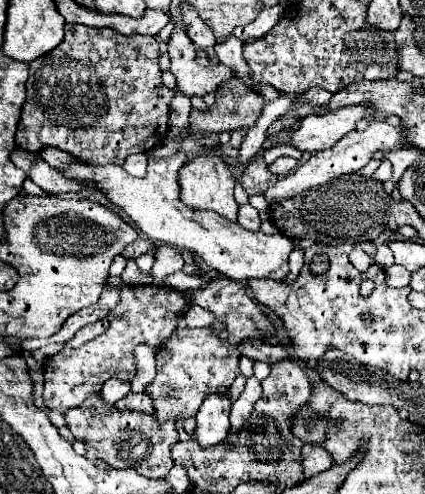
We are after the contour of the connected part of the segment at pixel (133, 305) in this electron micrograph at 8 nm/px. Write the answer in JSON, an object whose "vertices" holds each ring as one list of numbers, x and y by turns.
{"vertices":[[154,284,152,286,124,286,122,294,120,294,120,302,108,312,110,328,102,336,82,344,80,348,64,348,58,354,46,358,46,362,44,362,44,378,46,378,44,380,44,404,52,410,66,412,66,410,82,404,90,394,98,392,110,376,120,378,120,380,132,380,136,374,136,366,134,366,134,358,132,358,136,344,140,344,140,342,146,342,152,346,164,344,168,340,168,336,176,330,176,322,184,314,184,310,186,310,186,298,182,292,176,292,166,286,154,286]]}

